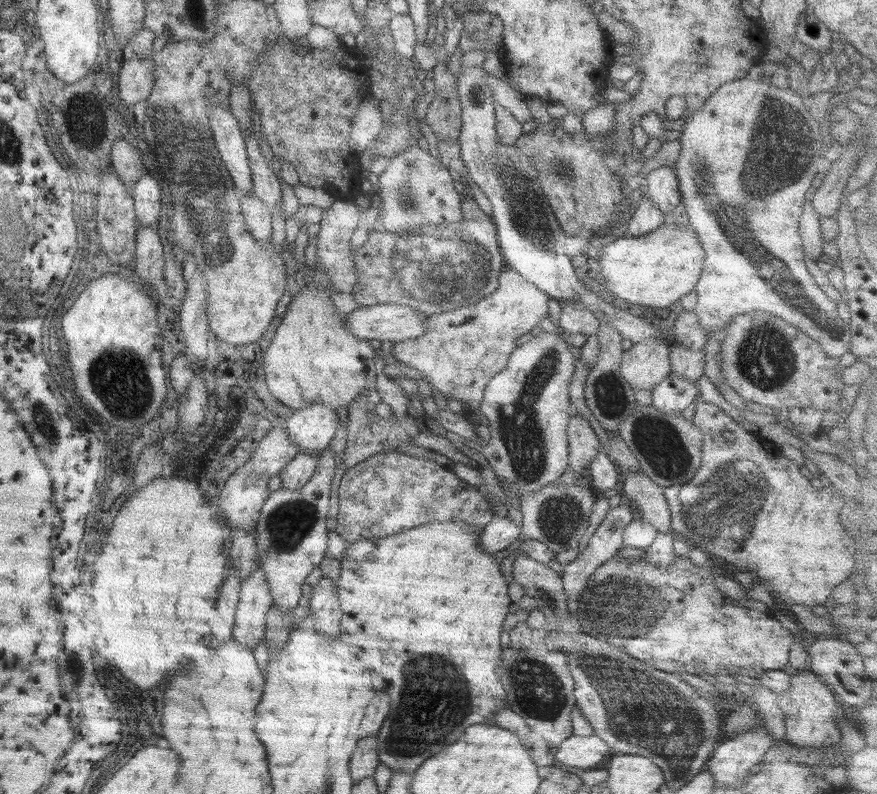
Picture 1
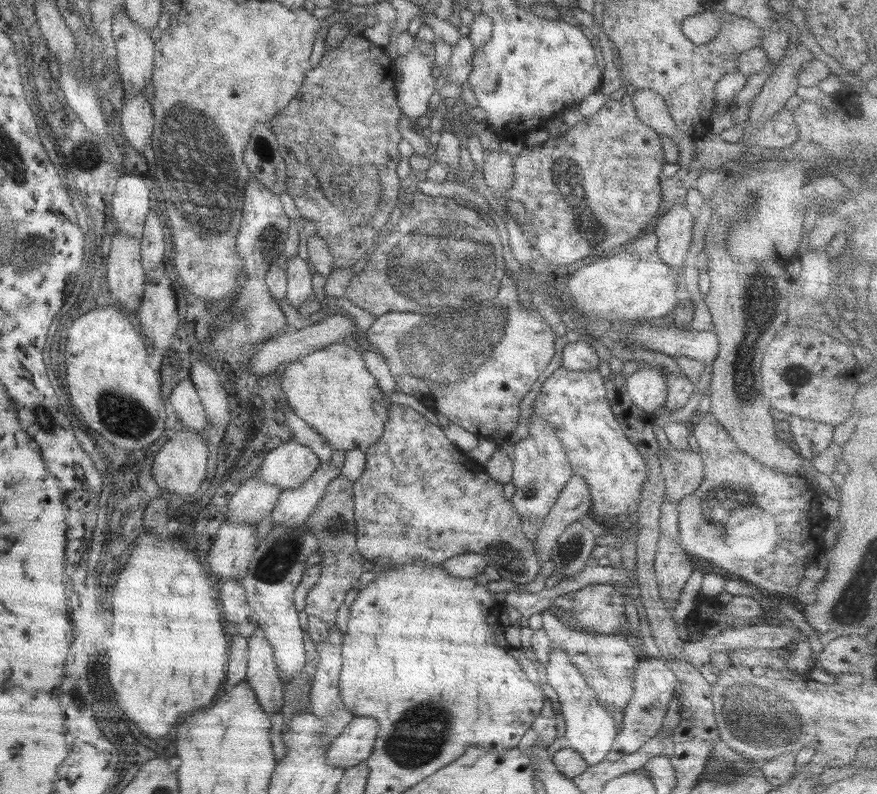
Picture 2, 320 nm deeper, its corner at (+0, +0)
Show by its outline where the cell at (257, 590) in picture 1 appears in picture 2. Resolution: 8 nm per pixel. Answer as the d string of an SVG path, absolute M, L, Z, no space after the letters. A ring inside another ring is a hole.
M261 629L246 639L246 677L244 681L254 692L261 710L271 716L282 707L283 682L279 676L272 648Z

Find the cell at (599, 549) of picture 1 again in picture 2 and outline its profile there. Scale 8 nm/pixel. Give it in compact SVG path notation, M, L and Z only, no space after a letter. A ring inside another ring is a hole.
M550 647L548 663L545 667L543 682L553 688L559 702L559 712L565 722L564 745L581 756L587 766L594 766L604 760L612 745L615 733L615 722L611 715L601 708L593 691L585 684L579 671L569 662L567 655L557 648Z

